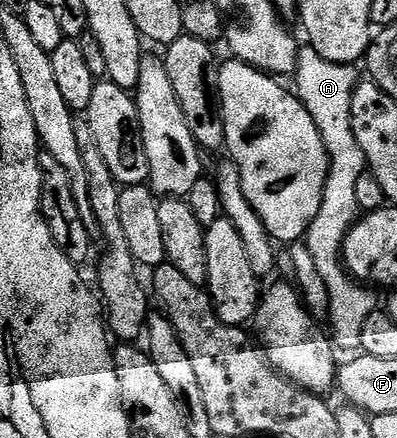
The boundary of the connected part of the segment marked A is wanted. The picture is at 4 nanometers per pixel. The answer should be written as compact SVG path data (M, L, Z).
M306 46L297 53L295 94L307 109L307 113L311 113L311 121L315 121L329 154L329 176L325 182L323 201L307 232L307 244L319 276L327 287L327 327L331 332L332 342L340 350L342 347L345 351L354 350L353 352L360 348L363 325L367 325L367 317L374 315L379 307L379 303L373 300L373 295L369 292L372 290L358 283L346 271L343 258L345 238L359 219L359 201L355 198L355 189L359 185L359 177L367 174L365 154L363 149L359 149L359 141L355 141L355 133L351 129L351 97L359 82L357 70L356 66L348 63L332 63L319 57L319 53L311 46Z

